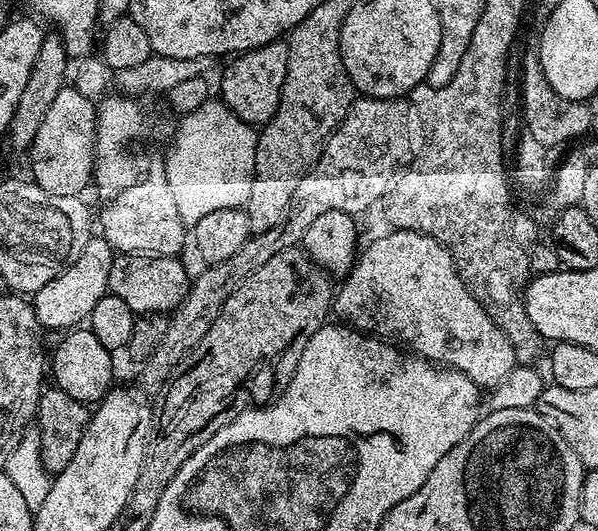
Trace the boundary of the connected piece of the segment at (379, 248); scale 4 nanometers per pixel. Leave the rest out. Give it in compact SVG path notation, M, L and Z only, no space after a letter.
M405 229L388 231L385 237L380 237L377 241L370 242L365 249L363 246L362 252L357 256L356 264L352 266L352 272L347 274L347 276L343 278L343 281L344 286L342 286L341 289L339 286L334 293L335 316L340 316L337 318L339 318L343 324L353 329L359 329L361 333L387 339L392 343L399 343L401 346L411 350L415 356L423 357L425 361L433 365L438 365L445 369L455 369L457 373L465 373L475 385L479 385L488 391L495 389L496 386L502 383L502 381L510 375L512 369L518 365L516 352L510 343L510 339L506 339L506 335L496 326L492 316L484 310L483 305L480 304L480 300L472 294L472 290L469 289L464 278L461 277L460 272L456 270L452 252L449 251L444 242L434 239L430 235L422 235L421 233L406 231Z

